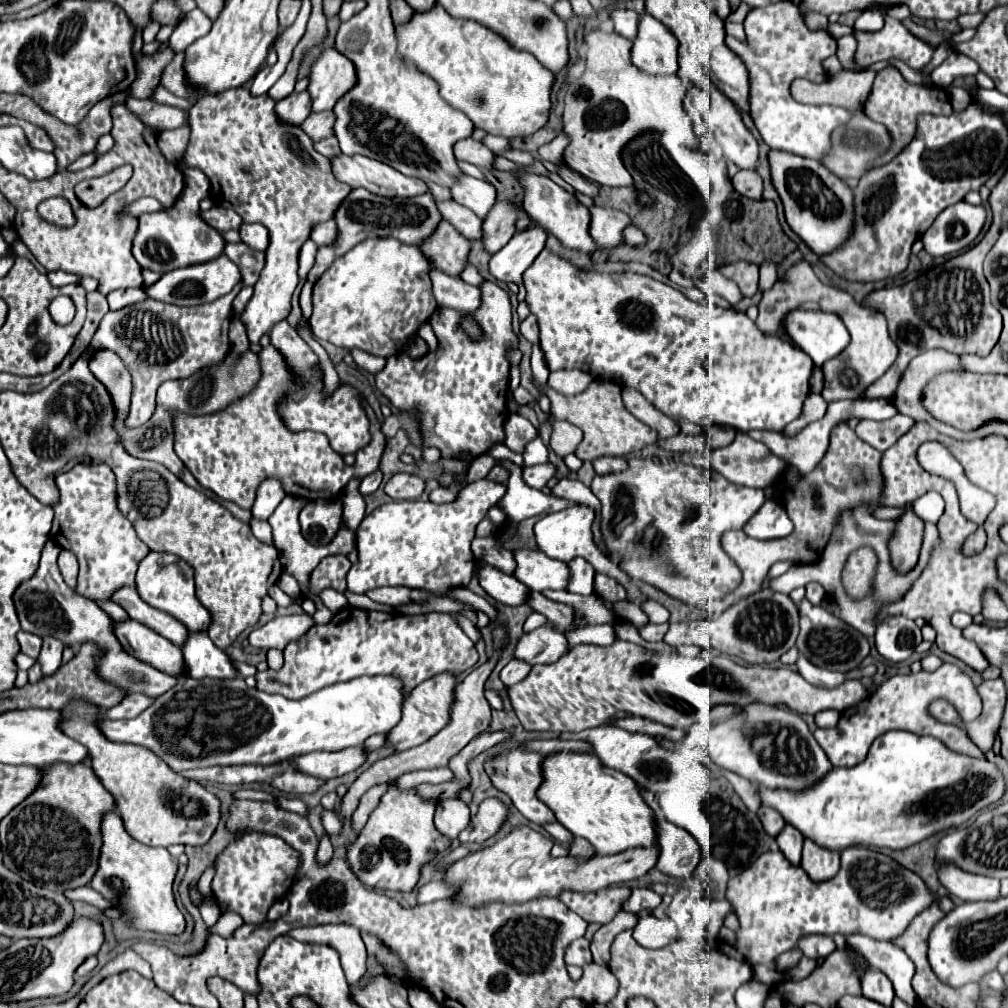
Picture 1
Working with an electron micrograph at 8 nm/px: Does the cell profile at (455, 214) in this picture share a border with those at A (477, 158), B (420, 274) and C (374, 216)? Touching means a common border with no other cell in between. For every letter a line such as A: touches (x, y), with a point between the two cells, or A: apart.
A: apart
B: apart
C: touches (439, 211)

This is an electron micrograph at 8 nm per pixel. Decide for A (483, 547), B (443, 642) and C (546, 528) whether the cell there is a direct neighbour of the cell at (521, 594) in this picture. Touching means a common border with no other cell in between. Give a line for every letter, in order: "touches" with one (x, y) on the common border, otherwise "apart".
A: touches (498, 569)
B: apart
C: apart

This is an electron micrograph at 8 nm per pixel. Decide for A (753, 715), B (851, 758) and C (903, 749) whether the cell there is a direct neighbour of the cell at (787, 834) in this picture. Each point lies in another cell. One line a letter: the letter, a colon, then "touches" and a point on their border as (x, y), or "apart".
A: apart
B: apart
C: touches (797, 829)

